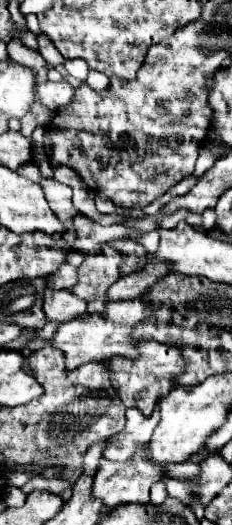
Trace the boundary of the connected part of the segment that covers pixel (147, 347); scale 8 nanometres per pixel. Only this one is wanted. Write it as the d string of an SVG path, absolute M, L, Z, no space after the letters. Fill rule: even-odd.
M139 342L139 356L135 360L113 358L113 362L109 362L111 386L115 388L117 396L121 398L121 402L125 402L127 408L141 410L145 418L151 416L155 408L155 400L171 390L173 374L181 374L181 370L183 370L181 350L159 342Z

